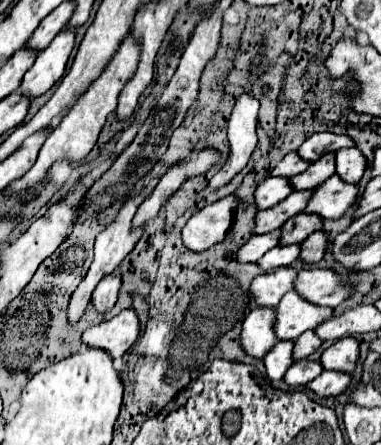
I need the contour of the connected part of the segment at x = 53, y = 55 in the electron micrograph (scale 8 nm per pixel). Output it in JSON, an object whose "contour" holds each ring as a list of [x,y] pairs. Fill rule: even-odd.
{"contour":[[[63,29],[49,43],[49,47],[37,55],[33,67],[25,73],[17,93],[35,99],[45,91],[49,91],[63,77],[73,43],[75,43],[75,31]]]}

